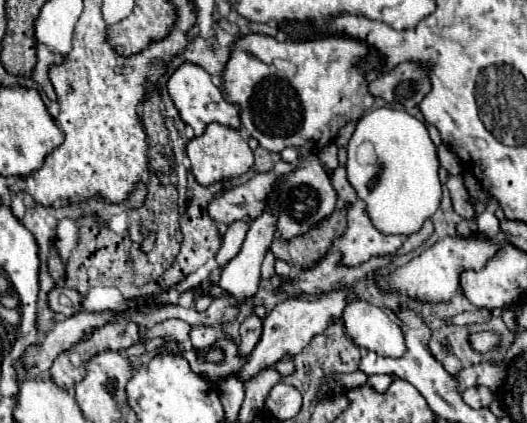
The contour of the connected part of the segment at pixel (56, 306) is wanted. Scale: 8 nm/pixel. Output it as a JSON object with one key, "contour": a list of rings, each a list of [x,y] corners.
{"contour":[[[57,287],[49,295],[49,307],[55,313],[63,313],[65,317],[71,317],[83,309],[83,295],[79,291]]]}

